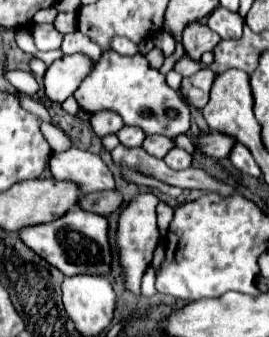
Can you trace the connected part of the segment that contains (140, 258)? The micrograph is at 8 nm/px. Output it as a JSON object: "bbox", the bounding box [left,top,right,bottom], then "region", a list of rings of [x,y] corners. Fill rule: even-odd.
{"bbox":[118,193,158,293],"region":[[[154,193],[138,195],[126,211],[120,213],[118,221],[118,247],[120,247],[120,263],[126,273],[126,289],[132,293],[140,293],[140,281],[146,267],[152,261],[152,251],[158,245],[158,225],[156,225],[156,205],[158,197]]]}

